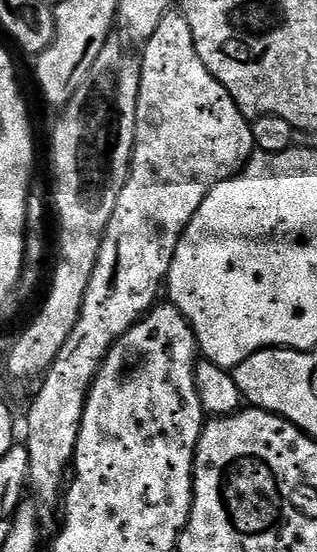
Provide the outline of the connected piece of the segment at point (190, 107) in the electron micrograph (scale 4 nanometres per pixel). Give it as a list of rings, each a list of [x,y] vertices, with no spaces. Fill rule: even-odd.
[[[161,25],[142,47],[144,55],[140,59],[140,92],[132,169],[128,172],[128,180],[118,197],[118,205],[114,205],[114,217],[110,217],[110,225],[104,234],[96,268],[86,289],[80,320],[74,325],[66,345],[62,345],[62,353],[54,357],[50,369],[44,372],[39,384],[40,392],[33,397],[28,407],[28,477],[31,490],[36,490],[35,498],[41,504],[52,503],[56,498],[59,500],[65,490],[66,476],[78,445],[88,391],[92,388],[98,369],[104,364],[104,358],[108,356],[108,350],[132,328],[132,324],[152,310],[157,302],[155,291],[159,287],[161,290],[167,280],[178,241],[184,236],[194,213],[198,213],[202,201],[222,181],[239,175],[256,151],[251,122],[238,109],[228,90],[204,68],[192,44],[191,35],[181,28],[180,32],[176,27],[167,27]]]

